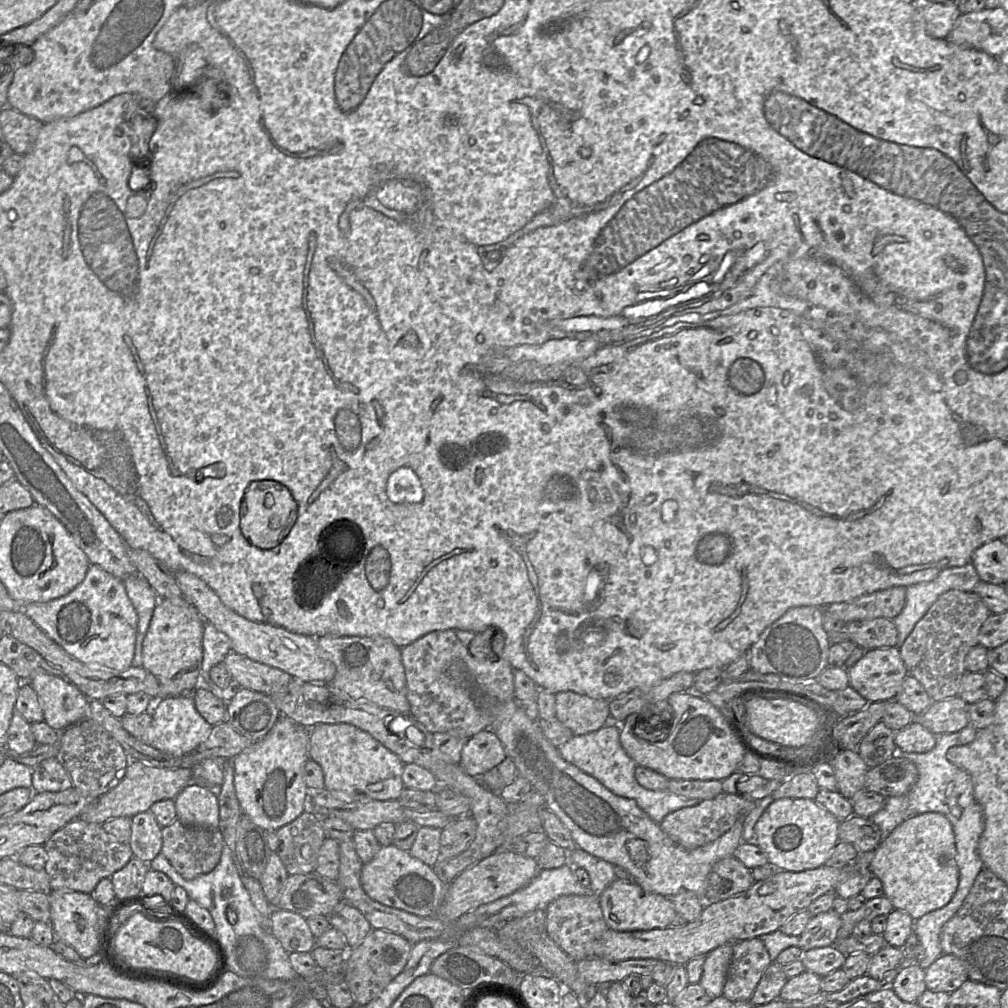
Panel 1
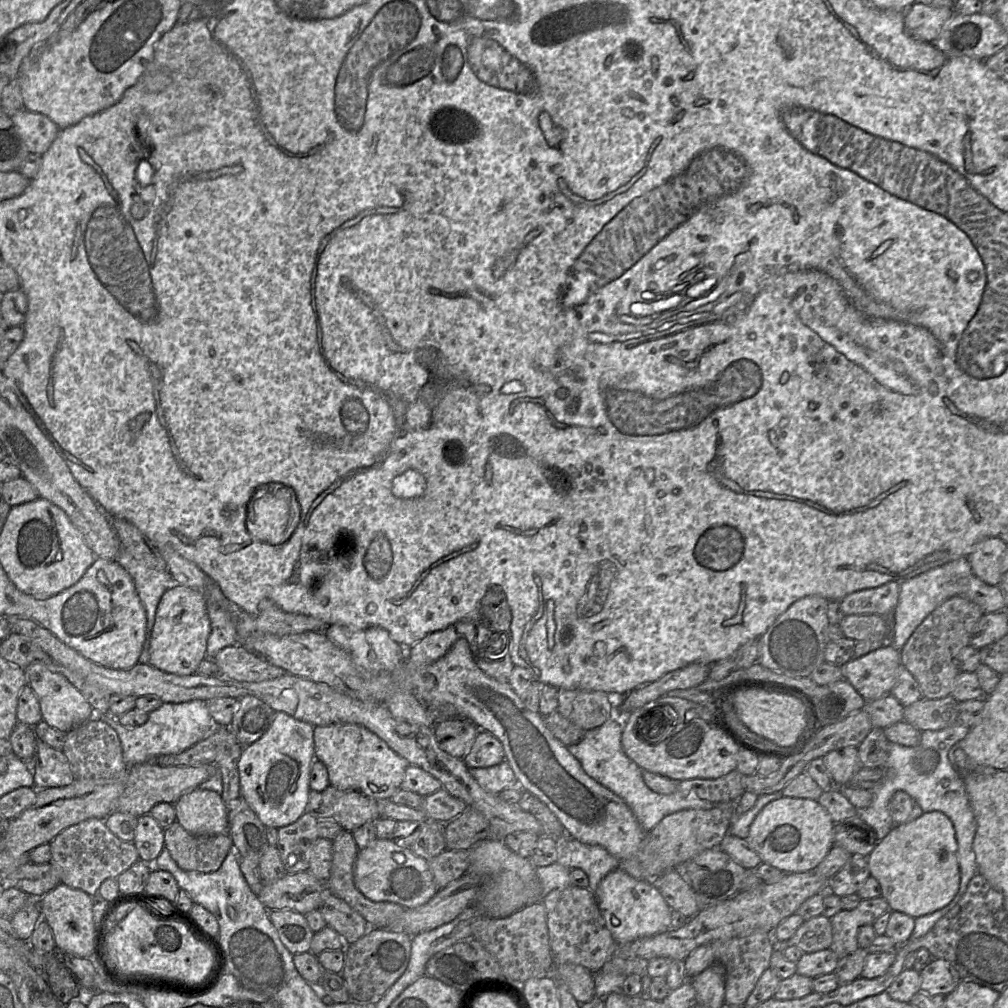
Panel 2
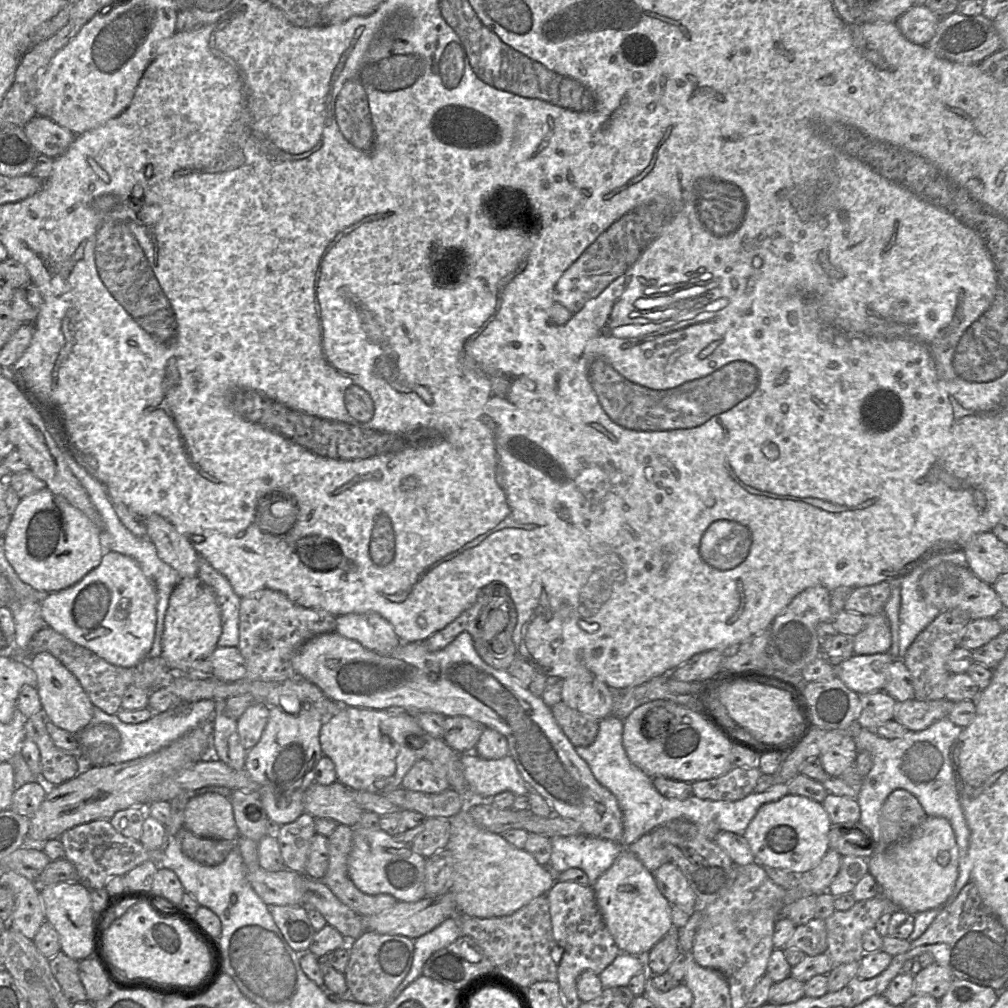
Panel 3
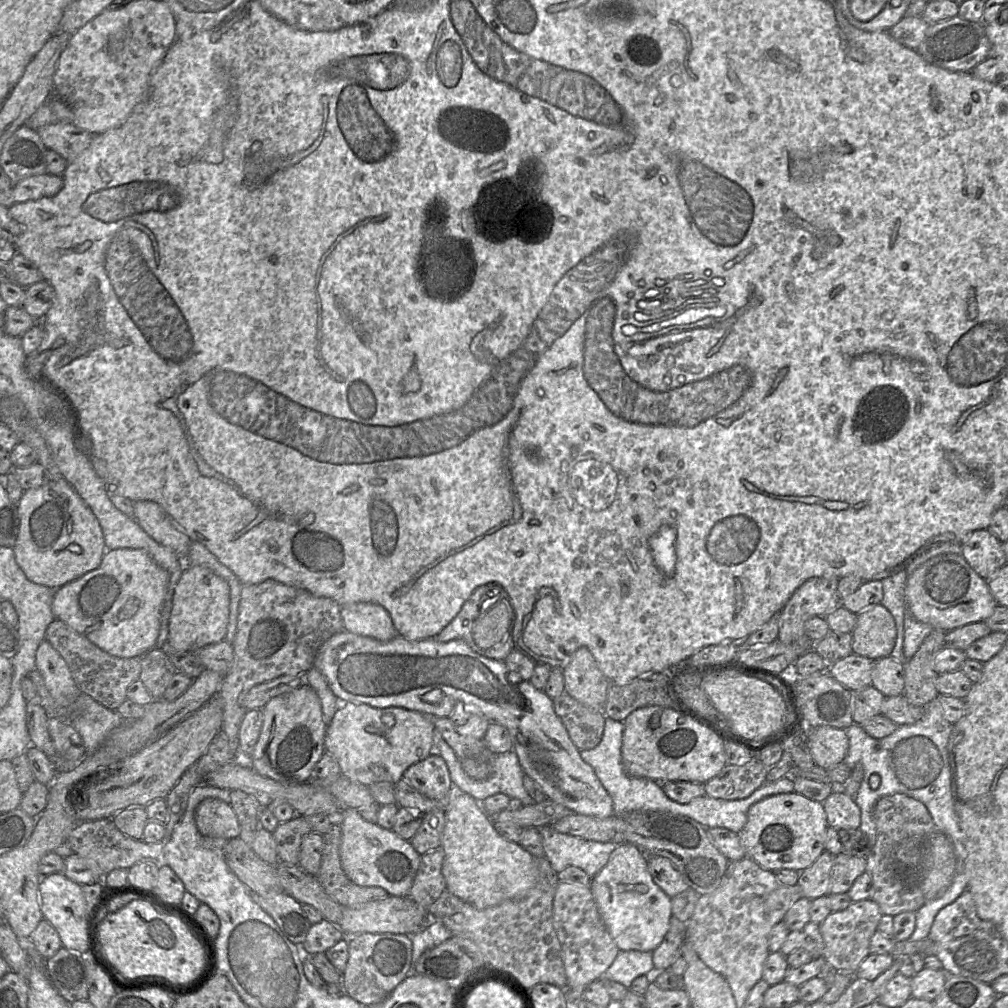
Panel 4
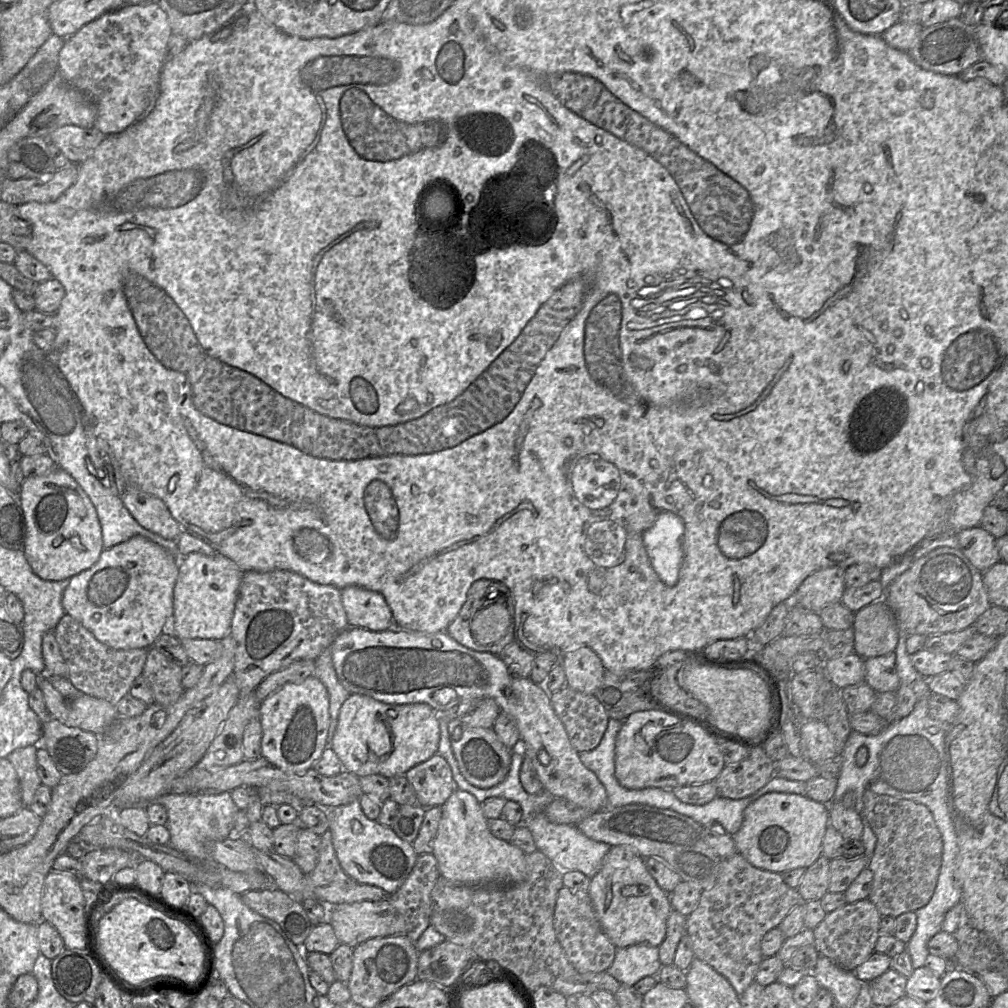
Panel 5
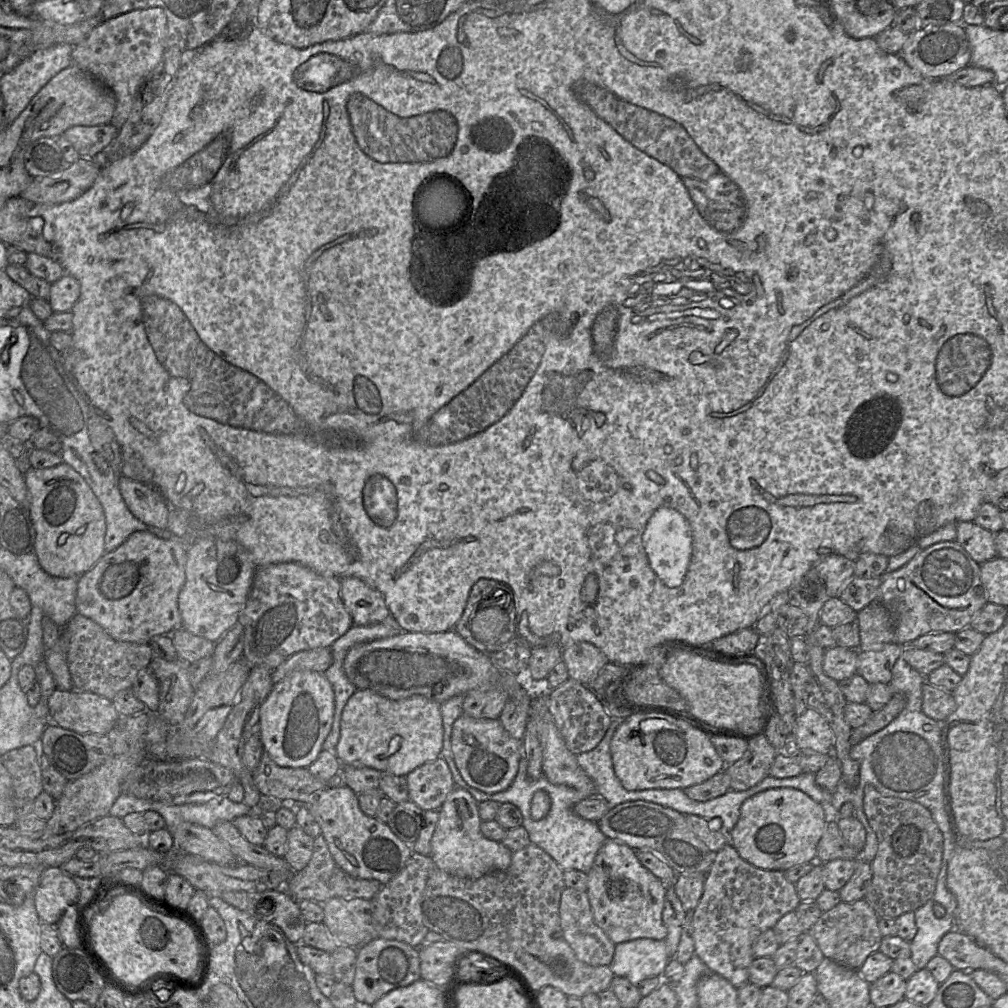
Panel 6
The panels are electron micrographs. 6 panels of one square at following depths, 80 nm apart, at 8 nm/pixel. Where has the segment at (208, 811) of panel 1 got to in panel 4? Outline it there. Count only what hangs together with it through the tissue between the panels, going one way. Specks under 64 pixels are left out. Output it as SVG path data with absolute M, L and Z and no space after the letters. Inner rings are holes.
M204 799L195 809L195 823L203 836L230 840L239 837L241 824L229 803Z

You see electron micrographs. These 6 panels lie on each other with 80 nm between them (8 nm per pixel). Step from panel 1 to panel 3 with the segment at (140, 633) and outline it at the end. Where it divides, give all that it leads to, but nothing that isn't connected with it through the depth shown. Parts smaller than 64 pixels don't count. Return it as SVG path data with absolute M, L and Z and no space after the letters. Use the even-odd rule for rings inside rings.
M49 422L49 433L57 442L61 453L64 457L66 464L73 473L73 475L79 480L80 484L83 486L87 492L92 504L95 506L96 510L101 516L103 533L104 533L104 543L105 549L118 552L120 554L129 556L133 558L142 569L144 575L149 579L149 581L154 585L157 592L157 622L155 637L151 650L148 653L149 657L161 656L162 646L161 639L164 631L165 615L169 605L170 596L180 581L180 576L177 571L172 568L169 564L164 562L157 553L156 546L149 538L140 538L132 534L119 520L116 512L114 511L112 501L110 500L107 491L103 484L101 484L96 478L90 475L85 468L79 465L73 458L70 451L62 444L62 436L58 427L50 424Z

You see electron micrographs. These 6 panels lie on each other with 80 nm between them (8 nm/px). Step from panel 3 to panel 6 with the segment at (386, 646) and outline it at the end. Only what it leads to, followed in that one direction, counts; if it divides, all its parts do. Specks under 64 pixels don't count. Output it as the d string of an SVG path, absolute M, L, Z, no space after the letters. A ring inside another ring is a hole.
M341 578L340 592L353 625L367 626L380 623L390 616L383 595L359 578Z

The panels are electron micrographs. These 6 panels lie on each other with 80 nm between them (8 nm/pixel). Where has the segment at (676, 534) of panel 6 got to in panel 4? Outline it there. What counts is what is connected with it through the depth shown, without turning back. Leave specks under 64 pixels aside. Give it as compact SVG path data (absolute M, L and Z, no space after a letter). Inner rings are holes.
M662 526L649 540L649 547L657 568L667 577L671 577L675 571L676 530L670 526Z

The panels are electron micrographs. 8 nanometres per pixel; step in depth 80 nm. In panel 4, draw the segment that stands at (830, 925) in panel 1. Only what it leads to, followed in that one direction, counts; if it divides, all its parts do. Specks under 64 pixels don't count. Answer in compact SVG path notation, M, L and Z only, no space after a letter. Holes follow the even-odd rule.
M810 921L803 929L790 932L780 952L784 956L787 956L797 949L804 949L809 952L813 958L822 958L824 941L819 925L820 924Z

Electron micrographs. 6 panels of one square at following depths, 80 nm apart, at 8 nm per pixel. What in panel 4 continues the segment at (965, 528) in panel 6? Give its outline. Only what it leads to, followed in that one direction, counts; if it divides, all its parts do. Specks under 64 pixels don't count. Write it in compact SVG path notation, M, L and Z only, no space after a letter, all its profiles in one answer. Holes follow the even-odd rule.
M987 529L976 530L962 542L962 555L979 576L989 580L1007 564L1002 544Z

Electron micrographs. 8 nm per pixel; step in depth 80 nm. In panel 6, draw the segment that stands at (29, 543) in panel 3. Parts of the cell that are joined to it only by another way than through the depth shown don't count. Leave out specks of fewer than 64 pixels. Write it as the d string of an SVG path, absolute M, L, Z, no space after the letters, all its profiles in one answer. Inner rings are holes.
M64 462L45 469L30 467L24 477L30 502L28 511L36 532L34 553L39 564L45 572L55 577L79 577L94 567L106 553L106 521L100 501L84 478Z

